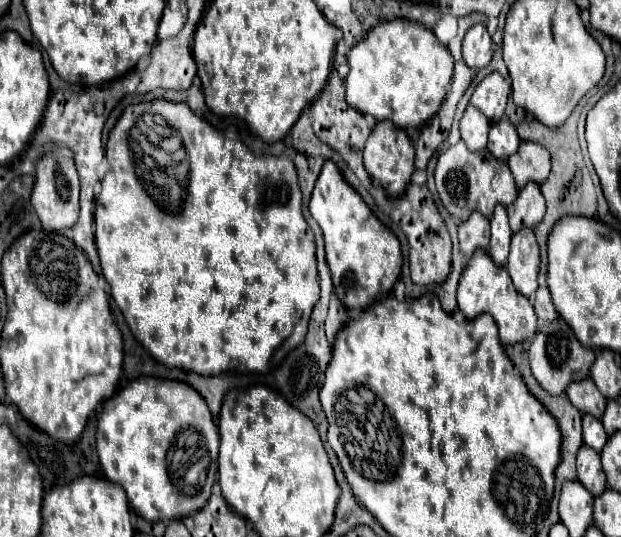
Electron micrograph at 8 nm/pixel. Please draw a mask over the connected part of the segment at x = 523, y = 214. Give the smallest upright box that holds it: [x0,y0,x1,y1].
[507,182,545,232]

